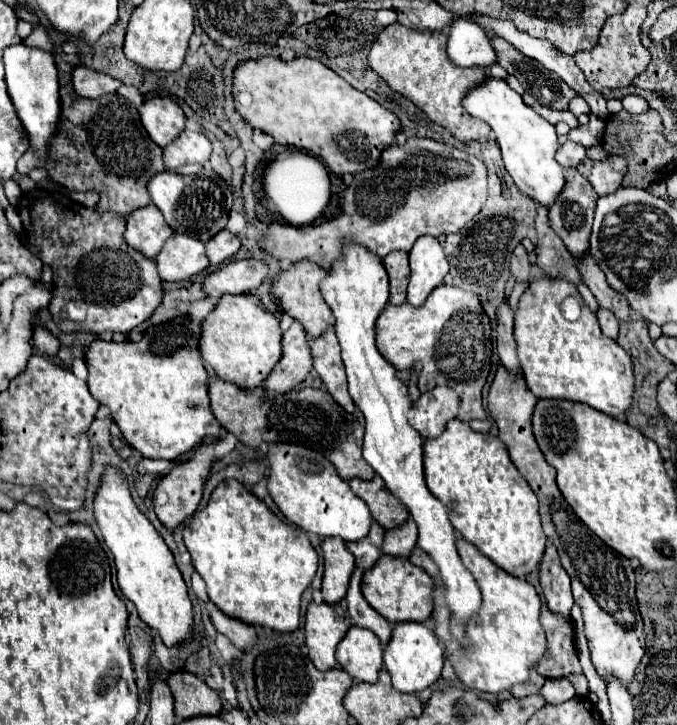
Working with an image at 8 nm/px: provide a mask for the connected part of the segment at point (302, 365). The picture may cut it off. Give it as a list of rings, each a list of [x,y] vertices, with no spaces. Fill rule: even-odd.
[[[293,320],[291,328],[283,334],[281,350],[281,360],[265,380],[265,398],[275,398],[293,390],[309,376],[313,368],[311,352],[305,340],[305,330],[297,320]]]

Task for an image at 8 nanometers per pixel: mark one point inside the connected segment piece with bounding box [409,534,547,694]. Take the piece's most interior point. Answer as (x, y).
(505, 638)

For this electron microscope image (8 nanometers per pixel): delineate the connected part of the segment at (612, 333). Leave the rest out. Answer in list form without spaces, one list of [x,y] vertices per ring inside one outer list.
[[[599,308],[597,310],[597,318],[599,318],[599,326],[601,326],[601,330],[603,330],[603,334],[605,336],[609,336],[609,338],[617,338],[617,330],[619,330],[619,322],[617,322],[617,318],[613,316],[613,312],[609,312],[609,310],[605,310],[605,308]]]

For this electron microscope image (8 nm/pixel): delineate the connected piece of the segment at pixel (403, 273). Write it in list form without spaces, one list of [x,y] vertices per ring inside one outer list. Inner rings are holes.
[[[391,252],[383,258],[383,264],[389,272],[389,282],[391,282],[391,294],[389,302],[399,306],[405,302],[407,296],[407,280],[409,280],[409,254],[407,252]]]

